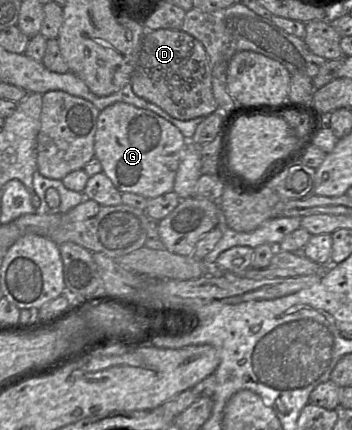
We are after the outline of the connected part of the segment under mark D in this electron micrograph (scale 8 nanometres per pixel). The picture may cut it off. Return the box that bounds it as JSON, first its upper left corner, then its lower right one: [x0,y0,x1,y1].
[130,30,218,120]

